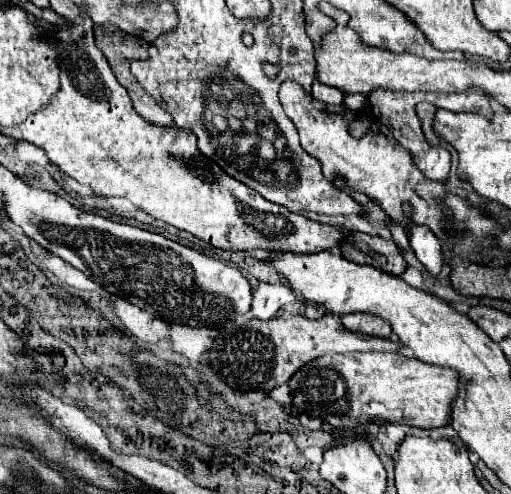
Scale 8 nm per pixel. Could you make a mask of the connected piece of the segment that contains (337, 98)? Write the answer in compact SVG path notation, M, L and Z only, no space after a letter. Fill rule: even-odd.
M315 75L315 81L313 81L313 91L311 95L323 103L333 103L333 105L339 105L343 103L343 93L335 87L329 87L329 85L323 85L321 81L317 81L317 75Z

